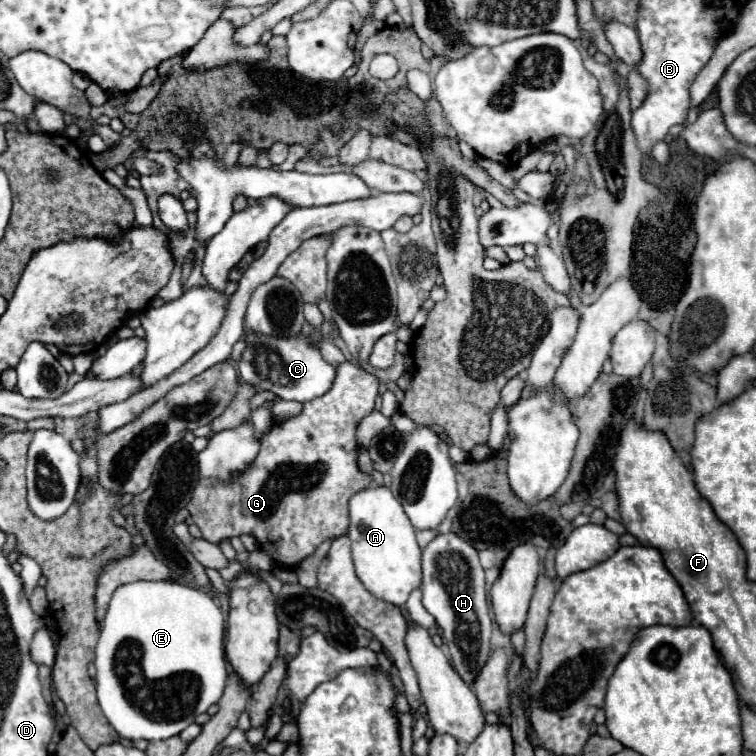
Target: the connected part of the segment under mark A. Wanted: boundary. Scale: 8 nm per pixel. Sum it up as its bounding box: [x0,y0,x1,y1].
[349,487,421,607]

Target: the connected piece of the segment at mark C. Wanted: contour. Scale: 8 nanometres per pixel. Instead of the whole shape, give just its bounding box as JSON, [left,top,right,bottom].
[239,333,335,403]

